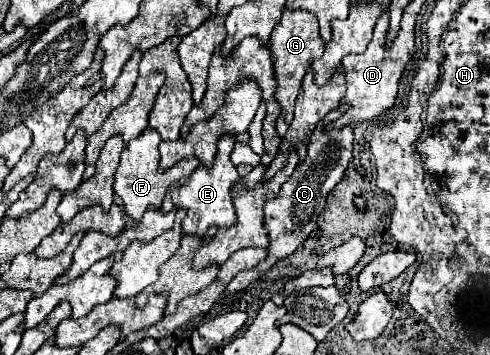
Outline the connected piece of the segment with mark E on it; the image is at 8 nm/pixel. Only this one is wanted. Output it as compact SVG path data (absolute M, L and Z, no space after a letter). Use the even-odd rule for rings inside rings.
M223 136L217 144L217 154L215 154L215 162L211 168L199 166L187 180L177 182L173 188L169 188L163 204L161 204L161 212L171 212L171 210L187 210L187 216L183 218L183 234L197 234L197 236L205 236L209 232L209 228L231 228L235 224L235 208L233 208L233 198L231 198L231 184L239 178L233 162L231 162L231 150L235 146L235 136Z

